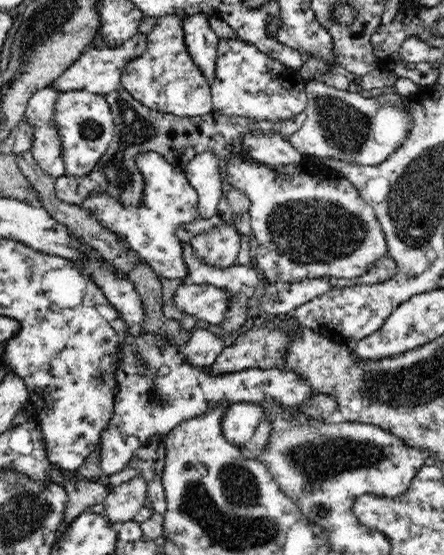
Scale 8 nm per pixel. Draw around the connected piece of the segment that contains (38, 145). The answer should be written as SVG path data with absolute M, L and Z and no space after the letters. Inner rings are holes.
M51 85L38 90L29 98L24 111L24 119L33 128L33 143L29 152L33 153L39 168L53 179L66 175L61 137L53 120L55 101L60 92Z

